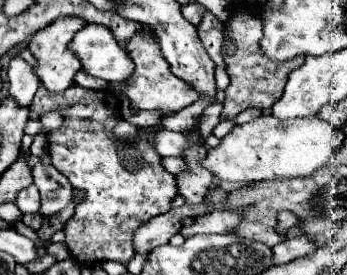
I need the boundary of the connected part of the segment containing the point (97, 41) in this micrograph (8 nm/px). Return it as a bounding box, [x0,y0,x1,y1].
[71,23,135,83]

